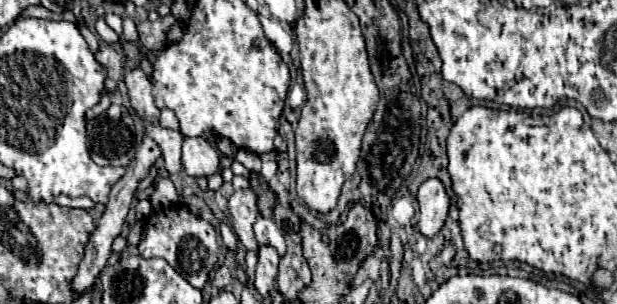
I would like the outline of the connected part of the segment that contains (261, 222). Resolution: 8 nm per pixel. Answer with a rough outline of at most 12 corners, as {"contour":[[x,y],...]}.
{"contour":[[259,216],[253,230],[259,244],[285,254],[283,234],[271,218]]}

